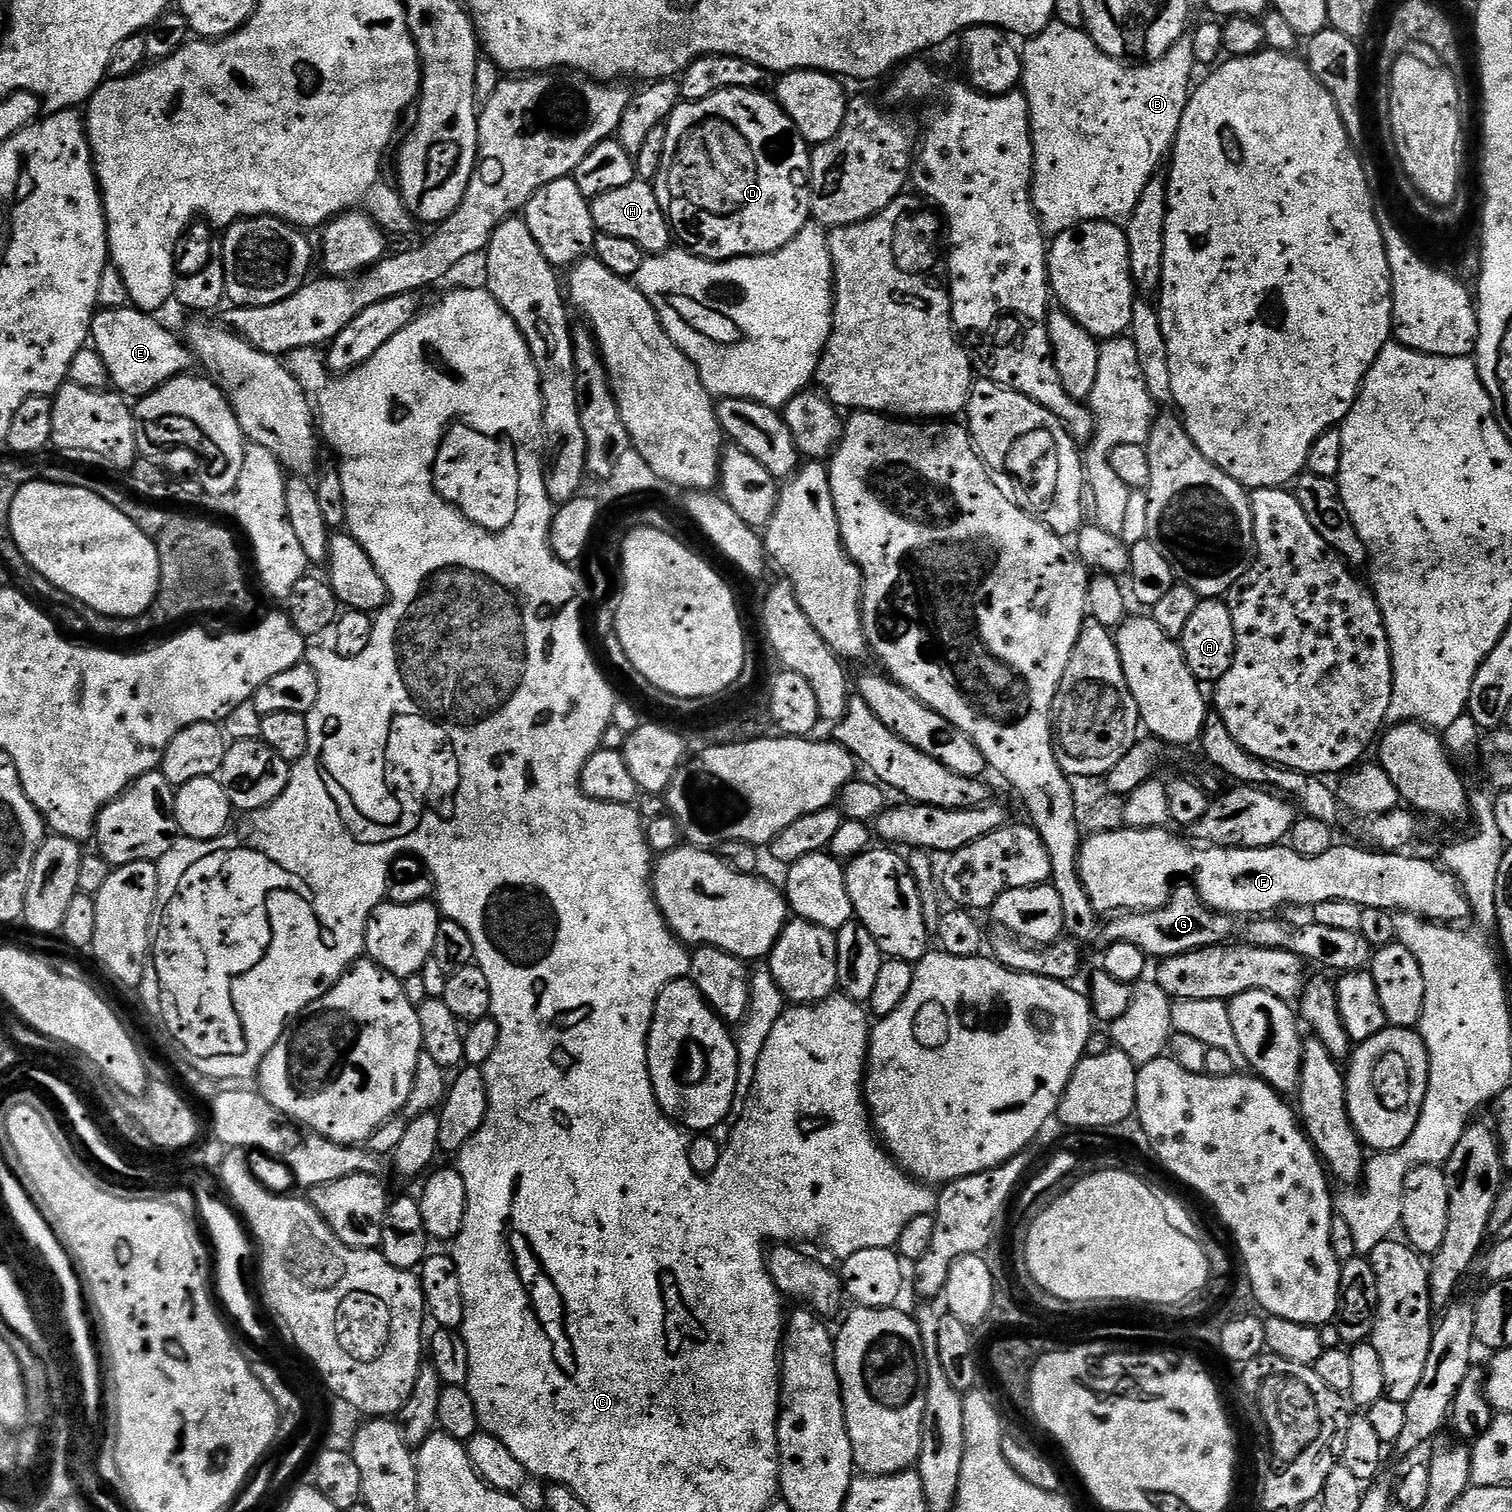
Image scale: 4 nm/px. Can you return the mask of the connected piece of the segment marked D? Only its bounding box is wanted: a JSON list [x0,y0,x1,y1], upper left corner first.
[654,88,812,260]

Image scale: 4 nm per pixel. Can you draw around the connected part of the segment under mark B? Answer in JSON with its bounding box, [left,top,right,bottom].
[1022,22,1198,238]

